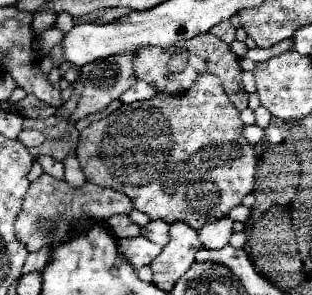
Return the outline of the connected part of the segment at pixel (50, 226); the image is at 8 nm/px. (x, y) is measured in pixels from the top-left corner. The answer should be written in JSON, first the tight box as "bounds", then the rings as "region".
{"bounds":[16,175,134,251],"region":[[[42,175],[38,181],[30,183],[30,189],[24,197],[22,205],[22,215],[18,215],[16,231],[18,239],[22,239],[28,247],[28,251],[38,251],[40,247],[56,245],[68,239],[72,231],[72,221],[82,219],[82,217],[92,217],[100,221],[108,221],[116,213],[128,215],[134,209],[134,203],[130,197],[114,191],[114,189],[104,189],[94,183],[84,183],[82,187],[72,187],[64,179],[58,181],[50,175]]]}

